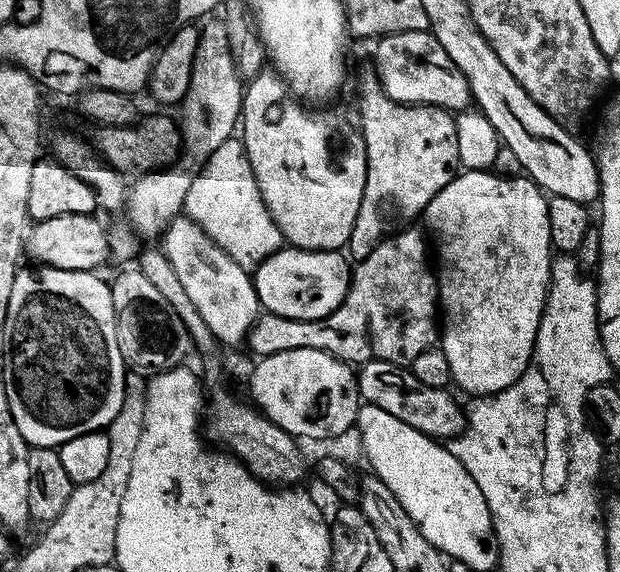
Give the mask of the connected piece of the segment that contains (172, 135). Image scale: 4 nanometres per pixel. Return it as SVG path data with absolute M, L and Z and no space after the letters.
M157 111L152 116L141 116L135 124L126 126L108 126L101 124L97 133L90 137L95 152L108 165L123 175L143 175L154 173L158 169L169 168L172 161L182 153L180 126L175 120L163 117Z

